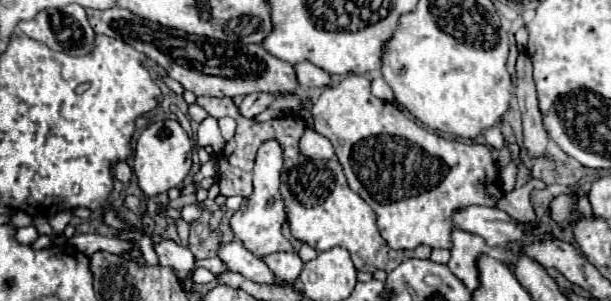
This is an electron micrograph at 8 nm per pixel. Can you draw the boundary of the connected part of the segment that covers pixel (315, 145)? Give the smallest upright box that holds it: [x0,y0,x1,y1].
[300,129,336,159]

